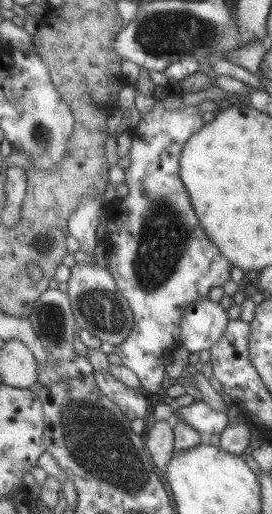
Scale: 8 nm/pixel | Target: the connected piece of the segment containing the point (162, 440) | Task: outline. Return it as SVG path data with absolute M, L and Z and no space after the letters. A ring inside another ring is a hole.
M155 421L145 436L145 446L149 451L152 463L161 477L167 468L169 459L174 455L174 434L171 421Z

